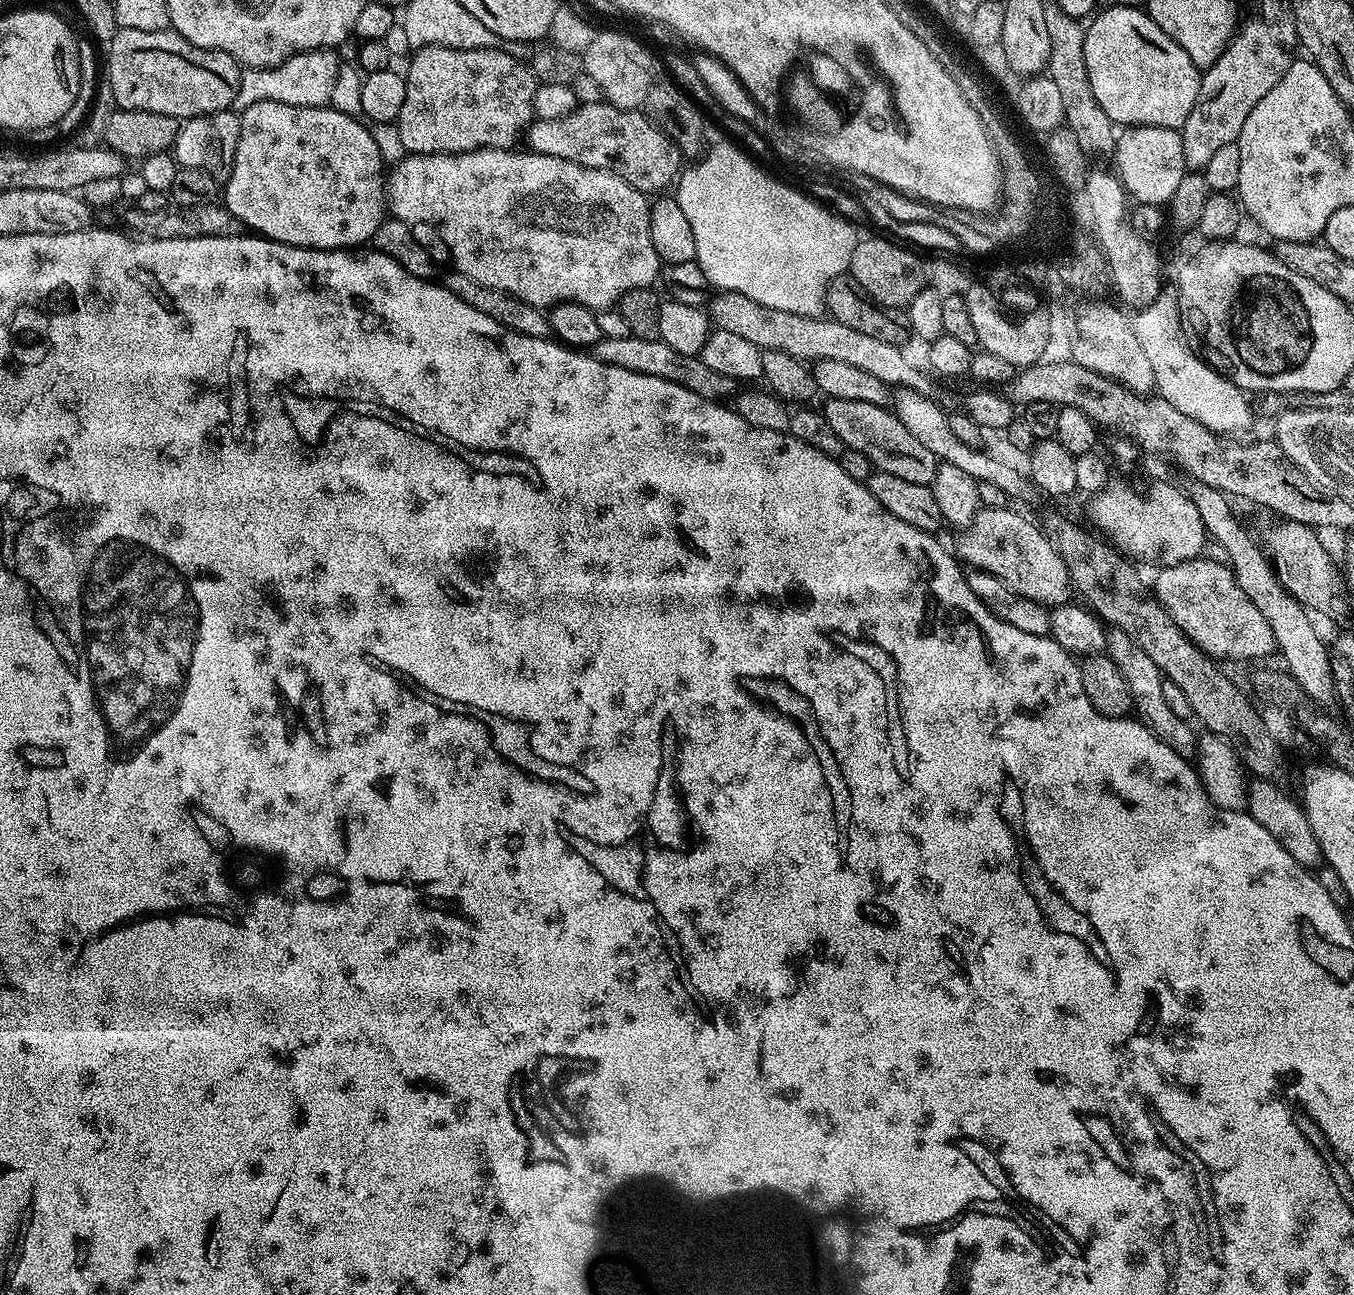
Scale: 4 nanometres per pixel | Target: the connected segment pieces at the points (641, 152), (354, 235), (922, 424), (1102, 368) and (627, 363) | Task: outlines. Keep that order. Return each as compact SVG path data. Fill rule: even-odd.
M607 102L580 104L575 112L554 122L536 120L526 138L532 142L531 151L539 156L553 156L584 168L613 172L619 180L645 194L663 193L667 189L664 187L671 185L682 171L680 148L643 111L616 108Z
M254 102L254 106L239 113L240 137L234 154L233 168L228 179L222 184L222 203L238 218L245 229L251 230L265 240L277 240L279 244L289 244L295 248L326 248L329 250L356 250L359 244L367 245L374 230L386 218L386 167L378 145L372 137L372 129L357 117L347 116L331 106L311 108L310 106L286 106L286 102Z
M900 388L894 396L894 411L902 426L906 426L906 430L910 430L910 434L914 434L914 438L918 438L918 442L922 442L922 446L926 446L926 450L930 450L930 454L934 454L937 461L958 466L978 482L991 482L993 486L999 486L1008 495L1009 501L1037 499L1038 493L1032 481L1021 469L1019 472L1014 465L1007 464L996 456L987 456L987 451L964 445L950 431L949 413L943 412L930 399L932 398L923 393L911 392L909 388Z
M1100 308L1089 312L1079 324L1079 333L1070 340L1071 359L1086 366L1086 370L1094 370L1094 374L1102 374L1111 380L1117 380L1132 392L1148 394L1156 387L1154 370L1150 366L1150 358L1142 351L1142 342L1138 342L1138 334L1134 334L1132 320L1123 311L1113 312L1111 308Z
M634 335L626 338L606 336L601 338L590 352L597 360L605 360L608 364L617 364L638 374L650 374L654 378L686 386L686 390L690 390L690 394L698 394L698 398L728 402L728 399L731 401L737 395L738 381L734 378L726 378L726 374L710 370L710 366L706 366L706 362L702 362L699 356L686 356L678 354L678 350L670 350L670 346L666 346L666 342L662 339L647 340Z

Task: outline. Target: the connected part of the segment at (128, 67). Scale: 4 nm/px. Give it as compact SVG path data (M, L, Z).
M121 28L116 31L107 48L108 88L116 99L114 104L117 109L153 111L154 114L174 116L183 122L194 116L231 109L238 94L242 66L233 56L218 50L194 46L174 31L147 32Z

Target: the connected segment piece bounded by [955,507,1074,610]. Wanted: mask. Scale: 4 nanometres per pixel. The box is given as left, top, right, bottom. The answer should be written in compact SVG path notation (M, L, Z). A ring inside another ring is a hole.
M981 507L971 527L959 533L960 541L955 548L959 559L965 565L972 564L968 566L973 569L994 574L1014 594L1030 598L1030 602L1038 602L1049 610L1069 603L1074 589L1069 583L1066 562L1059 556L1055 543L1049 537L1047 540L1022 513L1012 511L1011 507Z

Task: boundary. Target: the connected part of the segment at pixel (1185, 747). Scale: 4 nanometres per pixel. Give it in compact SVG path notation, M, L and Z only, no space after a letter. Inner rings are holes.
M1117 630L1109 633L1107 649L1110 651L1112 661L1118 666L1122 678L1126 678L1126 686L1130 686L1134 712L1139 723L1152 731L1162 742L1166 742L1166 746L1170 746L1174 754L1185 758L1195 757L1198 752L1198 732L1191 728L1193 725L1189 721L1178 718L1178 714L1170 710L1170 705L1162 695L1164 677L1160 675L1158 666L1154 666L1154 661L1146 658L1146 654L1142 654L1142 650L1138 650L1138 646L1130 642L1130 638L1126 638Z

